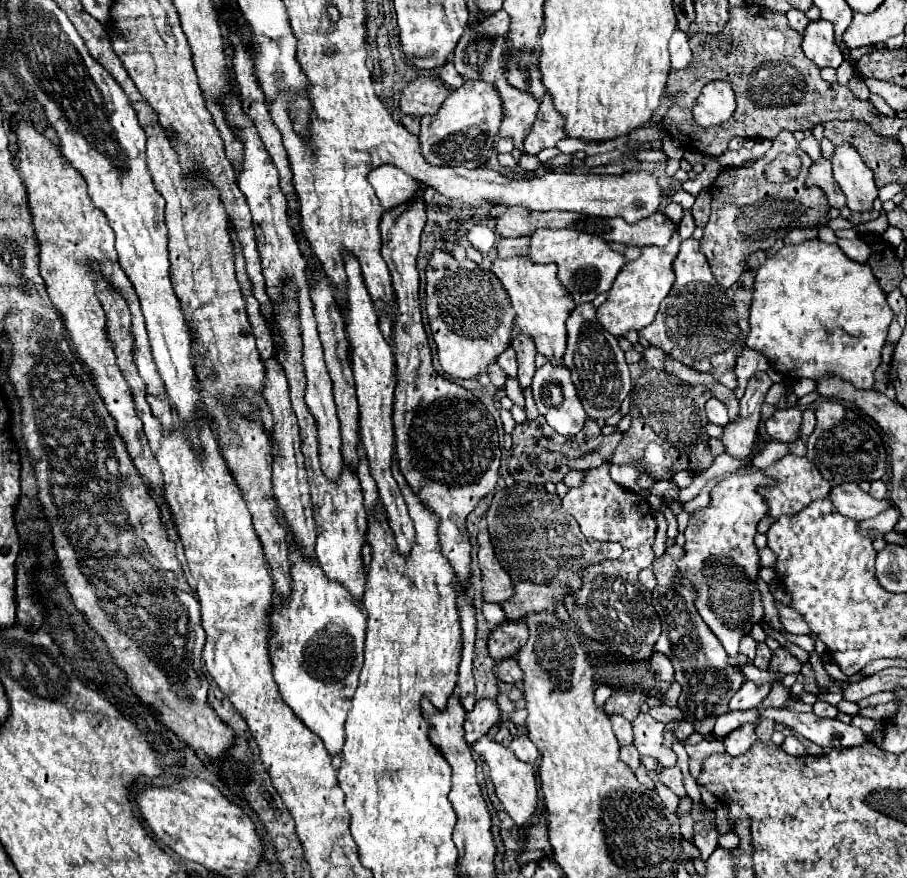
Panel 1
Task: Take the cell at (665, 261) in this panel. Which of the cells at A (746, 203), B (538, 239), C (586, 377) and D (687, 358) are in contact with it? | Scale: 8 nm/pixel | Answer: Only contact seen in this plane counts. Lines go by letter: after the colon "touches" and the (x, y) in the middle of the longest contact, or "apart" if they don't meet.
A: apart
B: touches (616, 276)
C: touches (602, 325)
D: touches (670, 288)

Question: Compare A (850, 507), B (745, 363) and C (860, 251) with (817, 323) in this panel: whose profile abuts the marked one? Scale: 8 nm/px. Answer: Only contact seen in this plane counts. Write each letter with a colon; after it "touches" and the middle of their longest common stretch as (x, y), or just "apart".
A: apart
B: touches (760, 353)
C: touches (848, 256)

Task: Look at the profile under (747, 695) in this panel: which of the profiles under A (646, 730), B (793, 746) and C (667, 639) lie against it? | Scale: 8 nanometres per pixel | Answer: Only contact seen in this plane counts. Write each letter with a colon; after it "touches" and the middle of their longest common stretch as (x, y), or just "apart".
A: apart
B: apart
C: touches (734, 694)

